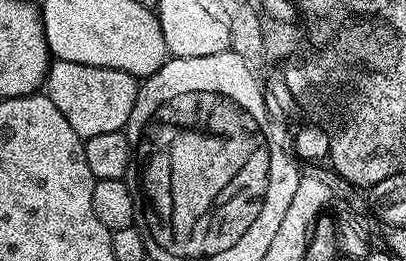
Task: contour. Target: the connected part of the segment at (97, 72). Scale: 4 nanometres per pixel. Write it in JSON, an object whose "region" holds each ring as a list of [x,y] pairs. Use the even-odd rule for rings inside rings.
{"region":[[[53,61],[48,68],[46,93],[54,100],[54,108],[66,116],[70,128],[78,132],[82,140],[102,136],[102,132],[124,130],[134,108],[138,89],[137,79],[114,68],[94,68],[77,62]]]}

